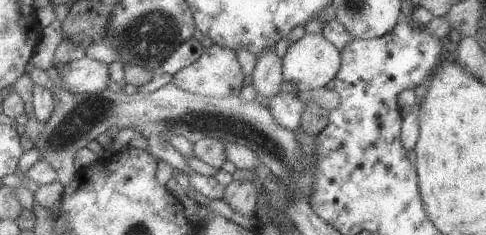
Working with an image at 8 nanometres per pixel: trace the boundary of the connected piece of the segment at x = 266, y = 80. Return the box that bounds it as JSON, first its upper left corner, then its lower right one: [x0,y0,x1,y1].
[253,49,284,104]

